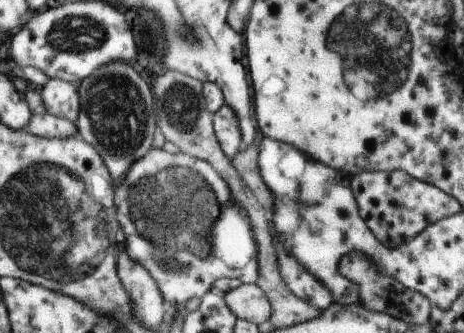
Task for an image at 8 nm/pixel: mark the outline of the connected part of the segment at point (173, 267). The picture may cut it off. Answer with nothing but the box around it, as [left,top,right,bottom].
[115,148,259,310]

